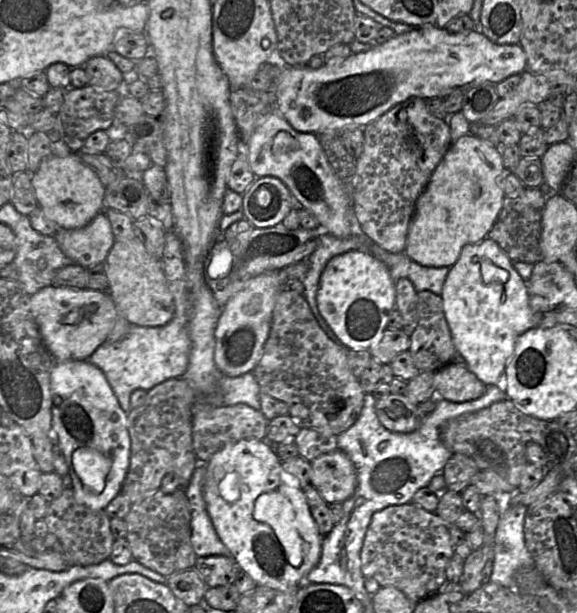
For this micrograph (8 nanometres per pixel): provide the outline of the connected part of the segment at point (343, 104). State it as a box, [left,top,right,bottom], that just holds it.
[275,26,527,133]

